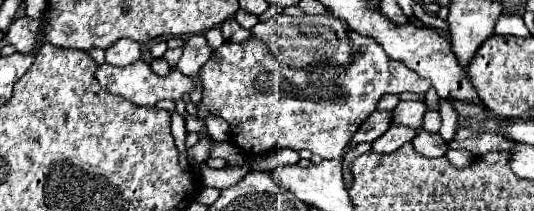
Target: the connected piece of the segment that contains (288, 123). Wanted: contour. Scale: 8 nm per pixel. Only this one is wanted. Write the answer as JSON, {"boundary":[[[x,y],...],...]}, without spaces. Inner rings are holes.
{"boundary":[[[349,31],[349,41],[353,45],[353,57],[349,67],[327,67],[315,71],[291,69],[283,61],[279,63],[269,47],[257,37],[249,37],[243,43],[223,43],[219,49],[213,51],[211,59],[199,71],[203,95],[197,105],[198,118],[204,119],[210,114],[223,117],[231,127],[233,141],[251,155],[289,148],[295,151],[309,149],[323,159],[339,159],[343,147],[351,141],[361,123],[377,109],[377,103],[383,95],[405,92],[423,95],[431,87],[431,81],[419,77],[403,61],[387,57],[387,53],[383,53],[383,49],[379,49],[379,45],[371,41],[371,37]]]}

